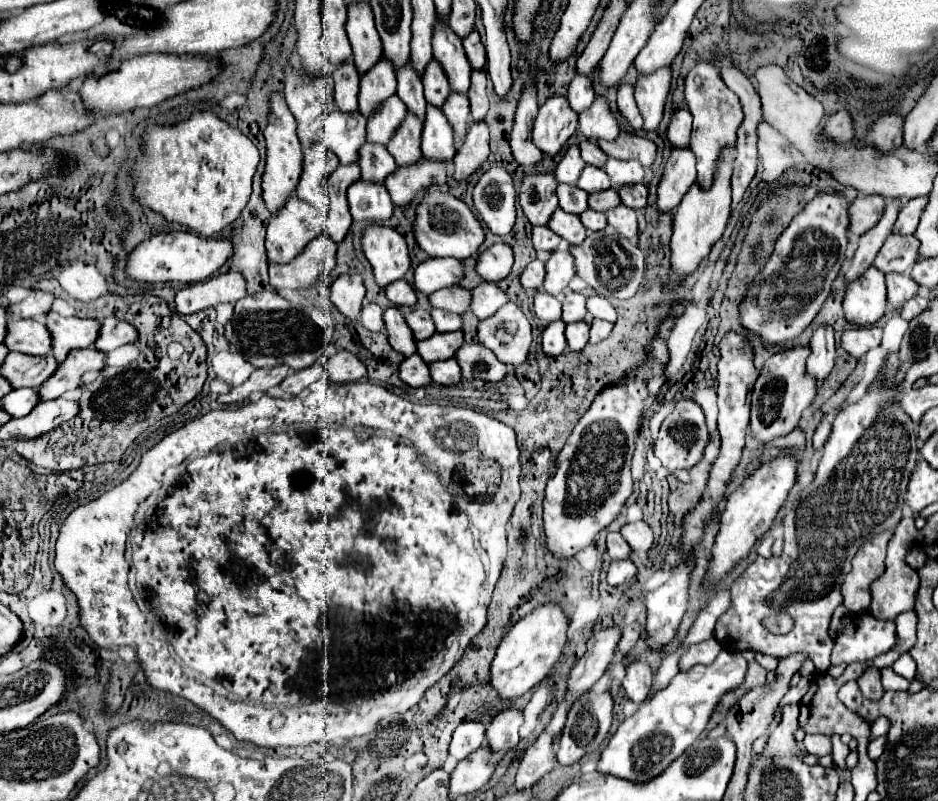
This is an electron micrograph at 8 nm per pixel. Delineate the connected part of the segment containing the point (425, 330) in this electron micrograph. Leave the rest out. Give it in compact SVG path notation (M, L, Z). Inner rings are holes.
M410 311L406 315L406 323L410 325L416 341L424 341L428 337L432 337L432 333L436 333L436 325L432 325L432 315L428 311Z

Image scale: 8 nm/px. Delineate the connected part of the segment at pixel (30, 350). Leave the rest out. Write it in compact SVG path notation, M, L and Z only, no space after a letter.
M10 319L4 343L10 351L26 355L46 355L52 349L52 337L46 323L40 319Z

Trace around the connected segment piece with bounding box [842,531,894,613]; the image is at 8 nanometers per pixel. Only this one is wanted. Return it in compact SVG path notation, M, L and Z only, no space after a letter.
M884 531L870 541L866 541L856 557L852 559L852 569L844 579L842 585L842 597L844 597L844 607L850 609L852 613L864 611L870 607L870 583L876 581L886 565L886 545L890 541L894 531Z

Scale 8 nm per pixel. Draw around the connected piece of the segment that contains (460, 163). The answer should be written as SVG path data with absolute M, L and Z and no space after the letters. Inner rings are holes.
M484 121L474 123L466 135L466 141L458 147L458 153L454 157L454 179L456 181L464 181L468 179L476 169L480 169L488 155L488 125Z

